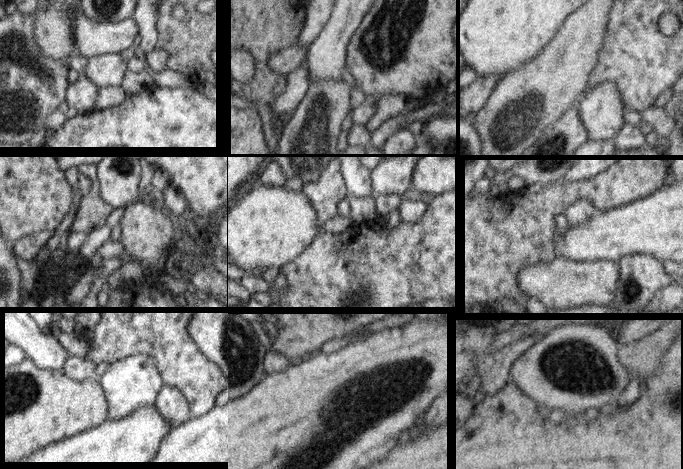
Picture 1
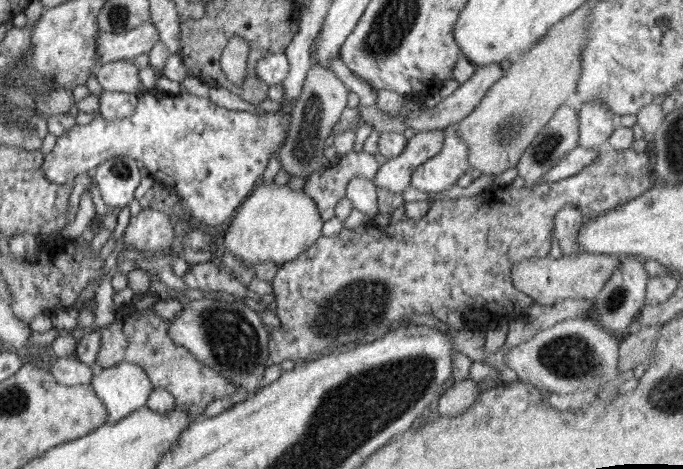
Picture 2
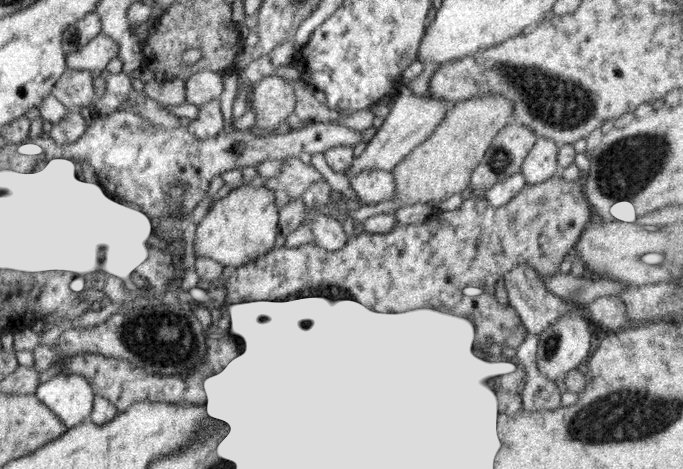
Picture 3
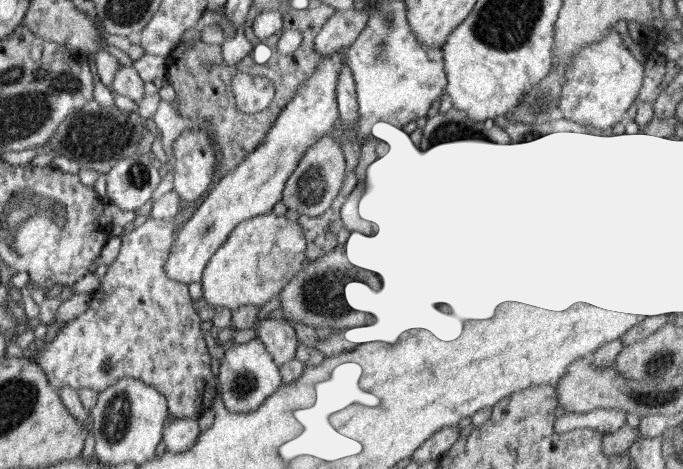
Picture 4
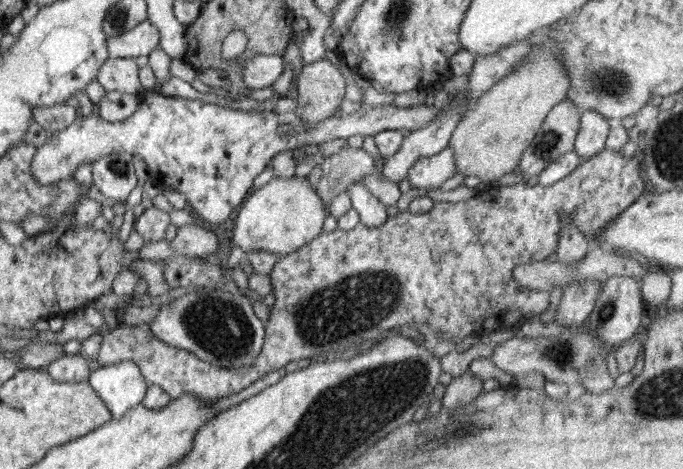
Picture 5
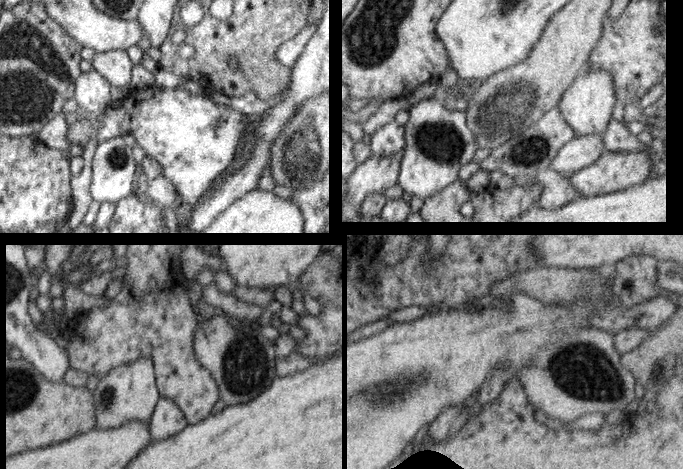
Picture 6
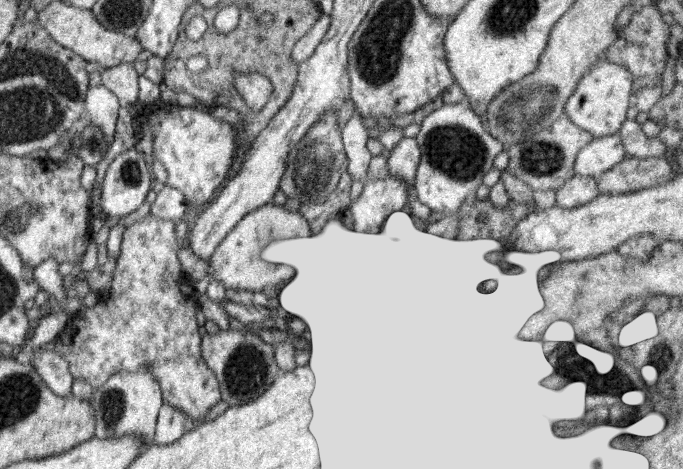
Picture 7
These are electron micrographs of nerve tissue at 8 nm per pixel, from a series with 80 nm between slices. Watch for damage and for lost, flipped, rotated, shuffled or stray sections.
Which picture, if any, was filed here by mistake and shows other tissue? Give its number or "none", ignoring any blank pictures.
none

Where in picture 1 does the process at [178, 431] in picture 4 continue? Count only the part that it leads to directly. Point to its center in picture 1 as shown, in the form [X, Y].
[172, 404]

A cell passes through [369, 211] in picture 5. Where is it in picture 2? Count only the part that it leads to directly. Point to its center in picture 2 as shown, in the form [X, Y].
[362, 193]

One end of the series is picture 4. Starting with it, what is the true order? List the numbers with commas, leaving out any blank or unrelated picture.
4, 7, 6, 1, 2, 5, 3

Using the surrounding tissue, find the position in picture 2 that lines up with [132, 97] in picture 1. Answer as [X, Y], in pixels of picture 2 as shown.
[144, 106]

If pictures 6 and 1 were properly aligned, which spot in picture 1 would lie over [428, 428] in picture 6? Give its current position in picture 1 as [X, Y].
[422, 427]

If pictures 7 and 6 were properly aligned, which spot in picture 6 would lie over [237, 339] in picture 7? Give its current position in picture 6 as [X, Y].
[238, 342]

